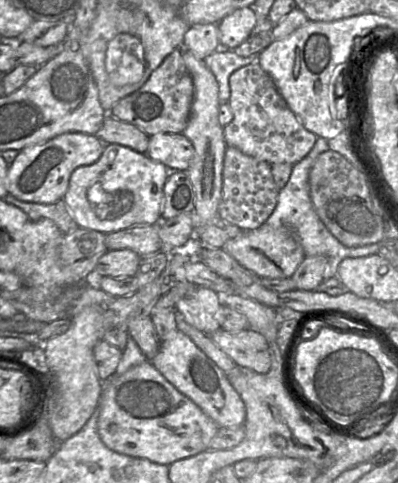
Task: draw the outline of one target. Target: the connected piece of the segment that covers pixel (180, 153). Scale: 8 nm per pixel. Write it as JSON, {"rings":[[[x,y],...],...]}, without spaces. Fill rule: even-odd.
{"rings":[[[159,133],[150,136],[147,155],[170,171],[187,172],[194,157],[194,147],[182,133]]]}

